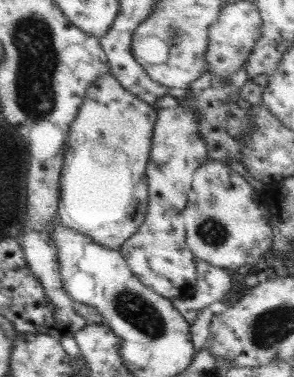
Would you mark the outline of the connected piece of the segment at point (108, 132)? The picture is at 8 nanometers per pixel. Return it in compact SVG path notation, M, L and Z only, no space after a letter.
M110 73L86 88L62 149L64 162L57 209L62 226L114 251L137 233L148 207L146 168L156 120L153 106L126 91Z

